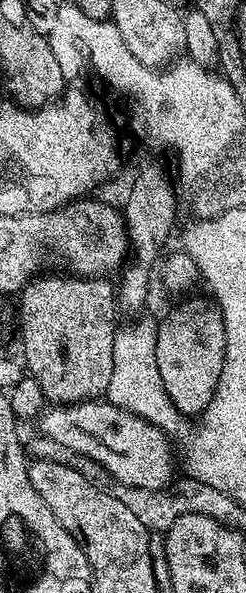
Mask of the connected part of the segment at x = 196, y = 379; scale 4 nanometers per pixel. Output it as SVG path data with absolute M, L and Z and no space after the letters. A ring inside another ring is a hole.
M184 298L173 312L156 324L156 357L162 386L173 406L189 418L206 410L214 398L218 378L222 378L222 362L226 358L226 326L224 315L211 299Z

